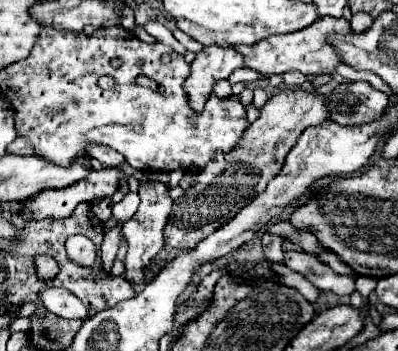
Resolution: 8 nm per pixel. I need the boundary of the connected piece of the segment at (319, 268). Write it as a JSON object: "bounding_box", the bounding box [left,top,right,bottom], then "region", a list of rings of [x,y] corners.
{"bounding_box":[283,250,355,296],"region":[[[287,250],[283,264],[289,266],[291,270],[303,274],[319,290],[331,290],[339,296],[351,294],[355,290],[355,282],[351,278],[333,272],[325,262],[319,260],[317,254],[307,254],[303,250]]]}

